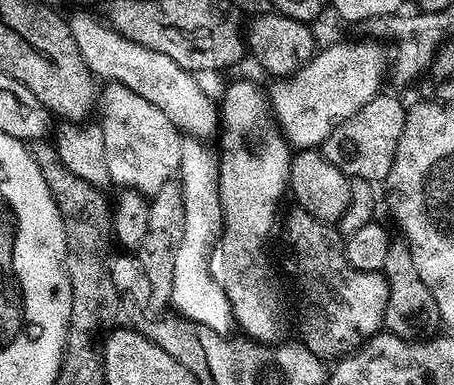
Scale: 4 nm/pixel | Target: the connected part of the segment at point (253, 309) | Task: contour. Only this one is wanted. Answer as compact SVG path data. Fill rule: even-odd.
M238 79L235 83L230 83L226 87L226 92L222 95L222 103L220 99L220 136L222 135L222 152L217 152L218 161L218 197L222 206L222 230L218 233L218 238L214 247L210 250L210 272L216 281L216 285L220 285L220 289L224 289L224 297L228 297L230 308L234 314L235 324L240 328L241 334L249 337L251 340L260 342L265 345L274 345L279 342L278 334L282 331L282 295L278 292L276 284L270 280L270 274L273 273L274 267L266 260L266 242L270 239L270 234L274 231L274 222L278 219L278 206L282 203L282 198L287 198L288 188L290 185L290 156L292 154L291 144L286 142L286 136L283 134L278 120L275 118L271 108L270 101L265 90L261 91L254 83L249 83L246 79Z

